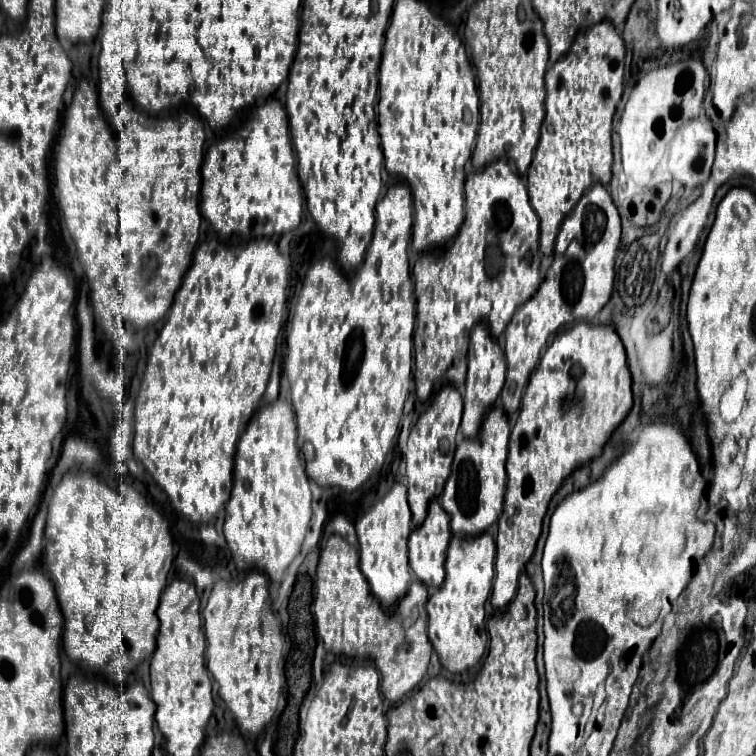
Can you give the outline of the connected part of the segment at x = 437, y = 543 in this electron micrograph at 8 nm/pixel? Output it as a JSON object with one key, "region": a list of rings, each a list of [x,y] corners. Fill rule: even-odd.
{"region":[[[433,501],[425,521],[409,537],[409,565],[427,587],[439,587],[445,579],[445,553],[451,541],[449,515]]]}

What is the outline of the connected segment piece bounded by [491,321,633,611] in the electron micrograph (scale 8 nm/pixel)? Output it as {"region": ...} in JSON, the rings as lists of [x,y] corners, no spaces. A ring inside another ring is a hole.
{"region":[[[585,321],[573,325],[569,331],[557,333],[553,343],[541,357],[535,373],[531,375],[525,391],[517,421],[511,429],[509,457],[507,457],[507,493],[505,507],[499,519],[497,533],[497,555],[495,555],[495,583],[491,605],[495,611],[505,611],[513,601],[519,577],[525,563],[531,559],[537,539],[541,535],[541,523],[547,513],[549,501],[563,481],[579,467],[585,467],[601,455],[603,447],[611,439],[613,431],[623,423],[633,407],[631,373],[627,367],[625,347],[611,325],[589,325]]]}

